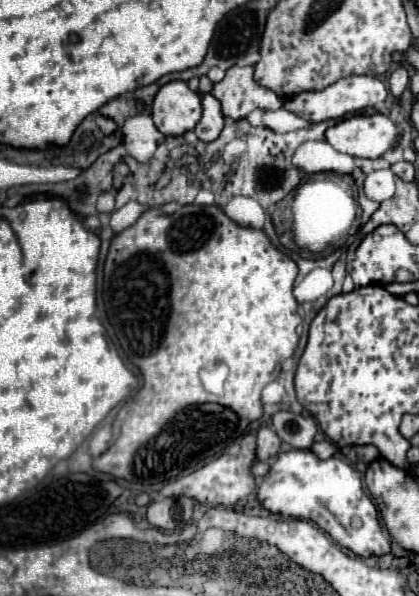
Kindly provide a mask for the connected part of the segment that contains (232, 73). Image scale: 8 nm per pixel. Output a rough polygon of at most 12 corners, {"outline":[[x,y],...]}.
{"outline":[[232,65],[214,85],[224,117],[284,107],[254,81],[252,67]]}

